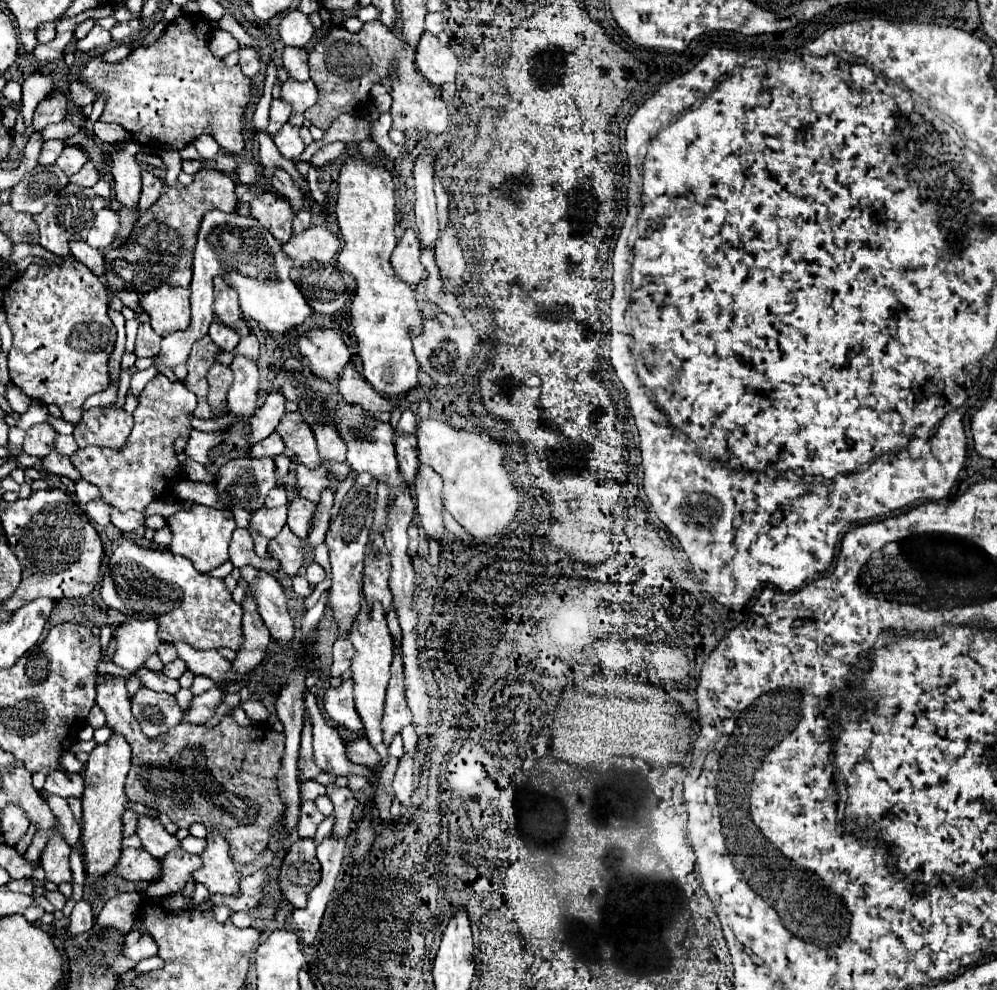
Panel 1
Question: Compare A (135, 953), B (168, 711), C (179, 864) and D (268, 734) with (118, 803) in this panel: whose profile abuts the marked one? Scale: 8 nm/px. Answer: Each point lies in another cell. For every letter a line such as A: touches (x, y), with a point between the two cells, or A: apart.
A: apart
B: apart
C: apart
D: touches (130, 761)

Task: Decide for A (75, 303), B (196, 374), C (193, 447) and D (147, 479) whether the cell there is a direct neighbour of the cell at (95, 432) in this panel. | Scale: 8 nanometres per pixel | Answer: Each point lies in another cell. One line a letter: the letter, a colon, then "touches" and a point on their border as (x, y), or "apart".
A: touches (81, 417)
B: apart
C: apart
D: touches (112, 447)

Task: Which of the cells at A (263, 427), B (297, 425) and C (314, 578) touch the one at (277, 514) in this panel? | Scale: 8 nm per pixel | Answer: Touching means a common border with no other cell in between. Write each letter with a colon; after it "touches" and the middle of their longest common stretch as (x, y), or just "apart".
A: apart
B: apart
C: apart

